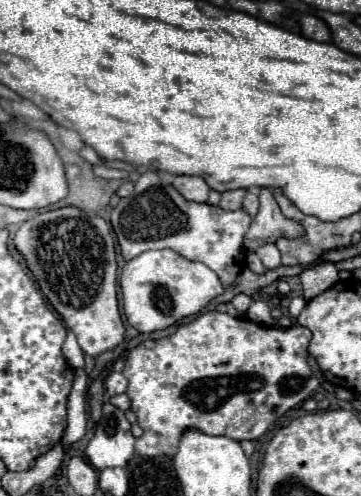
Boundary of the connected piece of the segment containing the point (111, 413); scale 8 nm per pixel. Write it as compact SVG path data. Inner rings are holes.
M104 404L102 420L84 450L84 458L98 470L108 466L126 466L134 456L134 442L136 438L130 432L130 422L124 412L112 404Z

